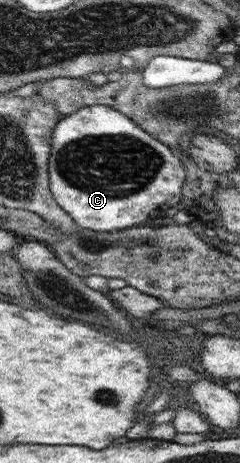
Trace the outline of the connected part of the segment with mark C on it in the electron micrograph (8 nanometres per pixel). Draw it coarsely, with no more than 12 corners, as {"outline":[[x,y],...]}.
{"outline":[[106,105],[61,117],[49,183],[76,227],[153,223],[185,166]]}

